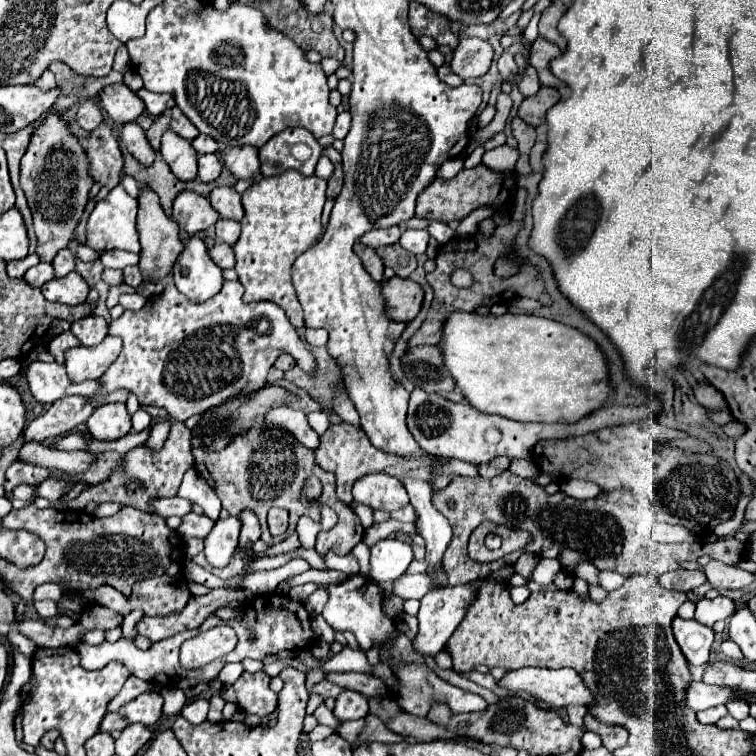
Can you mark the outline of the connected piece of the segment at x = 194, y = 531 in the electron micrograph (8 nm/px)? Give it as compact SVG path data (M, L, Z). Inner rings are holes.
M191 511L183 517L181 525L177 527L177 533L181 535L183 541L187 541L189 537L201 537L203 539L211 531L213 525L215 525L215 521L209 519L207 515L197 515Z

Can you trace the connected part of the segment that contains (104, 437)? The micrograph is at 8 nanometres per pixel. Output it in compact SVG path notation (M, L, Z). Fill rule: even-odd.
M103 403L87 419L87 429L99 441L113 441L131 431L131 415L123 403Z

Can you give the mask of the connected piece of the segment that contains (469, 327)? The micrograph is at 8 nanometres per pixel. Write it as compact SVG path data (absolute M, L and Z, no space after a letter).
M453 311L449 313L449 317L443 321L443 329L441 329L441 355L443 355L443 365L447 367L447 371L451 373L451 377L455 379L455 385L463 391L465 401L475 407L477 411L485 411L491 415L501 415L505 419L515 419L515 421L541 421L541 423L573 423L579 417L591 413L593 409L597 409L611 393L609 383L607 383L607 365L605 365L605 357L599 351L599 347L595 345L595 341L591 341L587 335L579 333L573 327L567 327L563 323L551 321L551 319L543 319L543 317L535 317L535 315L515 315L515 313L505 313L501 317L495 315L479 315L477 311Z

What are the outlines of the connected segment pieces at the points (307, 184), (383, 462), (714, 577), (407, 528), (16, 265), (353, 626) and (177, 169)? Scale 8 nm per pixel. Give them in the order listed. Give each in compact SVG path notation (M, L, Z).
M285 171L275 177L255 181L243 195L245 217L241 219L241 237L233 245L237 263L235 271L245 287L243 301L275 301L285 309L295 327L303 325L303 309L295 289L287 287L287 273L293 261L313 247L323 233L321 213L325 205L327 181L315 175L303 177L299 171Z
M333 423L325 435L321 435L321 443L315 449L315 461L321 465L323 471L329 471L335 475L337 481L337 497L343 503L351 503L351 487L357 479L369 475L369 473L385 473L397 479L403 477L413 477L413 479L423 479L429 481L431 473L427 467L425 459L401 459L397 455L387 455L383 451L379 451L377 447L371 445L371 441L367 439L367 435L363 435L363 431L355 425L349 423Z
M709 561L705 565L705 573L715 589L743 589L755 581L755 575L749 571L727 565L723 561Z
M389 519L389 521L385 521L385 523L373 523L367 531L365 531L365 543L371 547L371 545L375 545L377 541L381 541L381 539L387 539L387 537L391 537L393 533L397 533L397 531L401 531L401 533L415 533L415 525L413 523L399 523L399 521L395 521L395 519Z
M31 253L31 255L27 255L27 257L21 259L21 261L9 261L9 263L7 263L7 273L9 273L11 277L23 277L25 271L27 271L31 265L37 265L37 263L39 263L39 257L37 257L35 253Z
M353 575L337 585L327 585L325 589L329 591L329 603L323 609L325 621L337 631L351 631L357 637L361 649L371 649L375 641L379 643L379 647L383 647L385 641L397 633L395 621L381 613L381 595L377 583L371 577Z
M167 131L161 137L161 155L177 179L197 179L197 151L191 147L191 141L179 137L173 131Z

